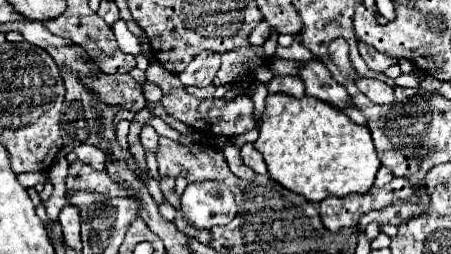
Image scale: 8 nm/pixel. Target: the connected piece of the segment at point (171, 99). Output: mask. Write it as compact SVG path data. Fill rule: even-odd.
M157 61L149 63L149 67L145 71L145 77L147 77L147 81L151 81L151 83L161 87L161 91L163 91L161 105L167 107L167 111L171 111L171 117L179 119L181 123L189 125L195 131L205 133L205 125L207 125L207 129L211 129L213 135L237 137L237 135L243 135L245 131L255 127L255 121L253 121L253 101L249 99L249 95L237 95L233 101L227 101L227 99L197 99L197 97L193 97L193 95L189 95L185 91L185 85L179 83L179 77L175 73L167 71Z

